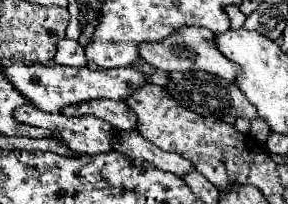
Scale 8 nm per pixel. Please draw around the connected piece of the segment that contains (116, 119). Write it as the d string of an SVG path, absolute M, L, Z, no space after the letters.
M91 100L87 104L67 106L63 110L65 116L95 116L119 130L135 130L137 128L137 116L127 108L125 102L115 100Z

